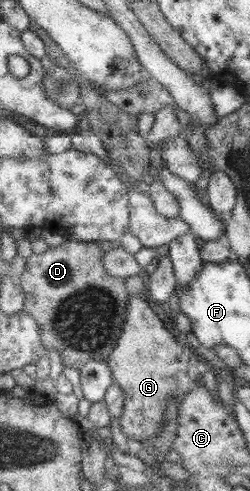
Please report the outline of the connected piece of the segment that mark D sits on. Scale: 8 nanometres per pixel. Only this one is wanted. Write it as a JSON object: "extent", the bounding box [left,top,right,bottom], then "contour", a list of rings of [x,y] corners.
{"extent":[21,240,131,371],"contour":[[[72,240],[61,246],[51,247],[44,254],[34,252],[27,259],[21,281],[27,294],[25,311],[38,320],[46,349],[61,353],[65,368],[70,366],[81,371],[88,361],[110,360],[114,349],[117,348],[117,340],[120,340],[126,328],[131,296],[124,278],[110,274],[106,268],[105,252],[98,244]]]}

